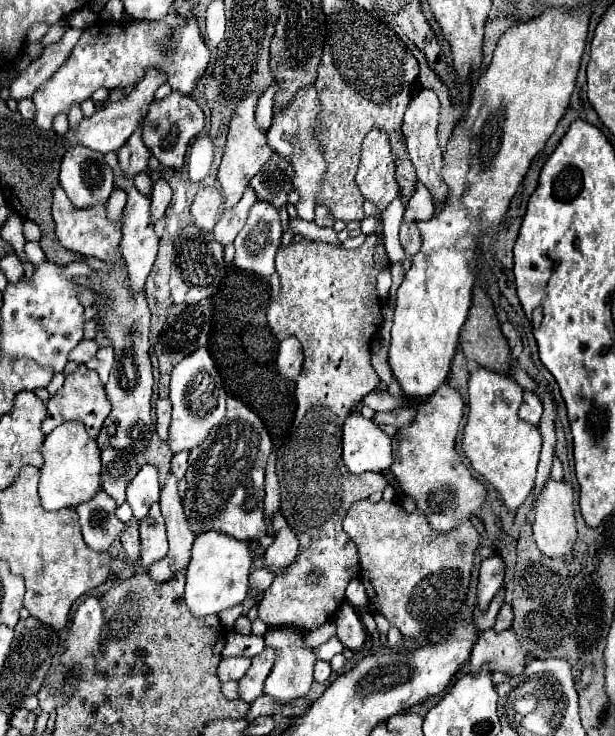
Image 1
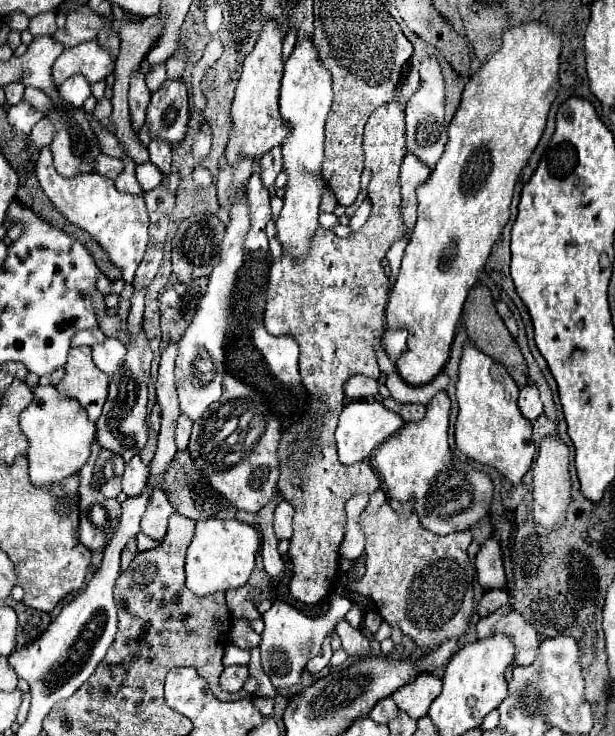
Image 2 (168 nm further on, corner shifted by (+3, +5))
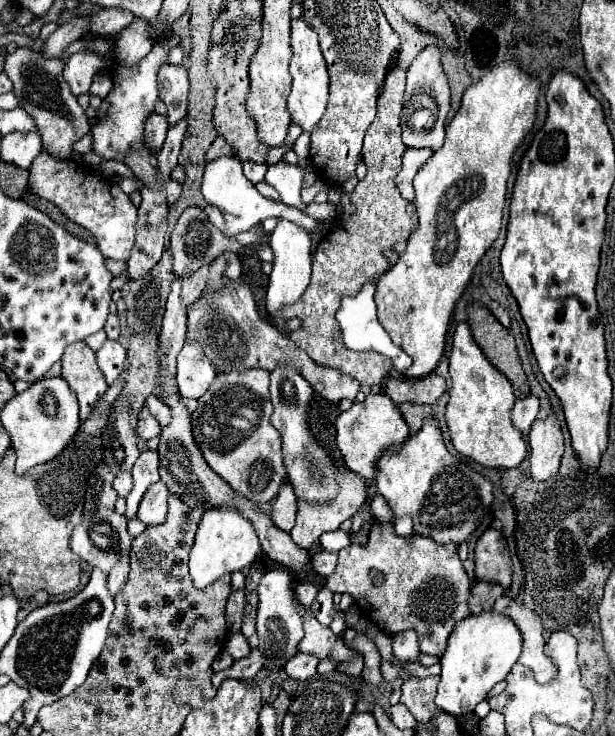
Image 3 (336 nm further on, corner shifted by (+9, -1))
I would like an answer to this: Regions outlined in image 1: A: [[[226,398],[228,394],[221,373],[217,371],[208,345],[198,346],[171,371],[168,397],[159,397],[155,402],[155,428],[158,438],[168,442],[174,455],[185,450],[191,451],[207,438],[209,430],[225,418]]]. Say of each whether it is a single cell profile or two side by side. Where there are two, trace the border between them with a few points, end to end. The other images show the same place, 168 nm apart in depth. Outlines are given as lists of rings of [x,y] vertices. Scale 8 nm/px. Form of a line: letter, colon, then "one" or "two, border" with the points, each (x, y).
A: two, border (168, 396), (171, 404), (171, 419), (168, 425), (167, 440)

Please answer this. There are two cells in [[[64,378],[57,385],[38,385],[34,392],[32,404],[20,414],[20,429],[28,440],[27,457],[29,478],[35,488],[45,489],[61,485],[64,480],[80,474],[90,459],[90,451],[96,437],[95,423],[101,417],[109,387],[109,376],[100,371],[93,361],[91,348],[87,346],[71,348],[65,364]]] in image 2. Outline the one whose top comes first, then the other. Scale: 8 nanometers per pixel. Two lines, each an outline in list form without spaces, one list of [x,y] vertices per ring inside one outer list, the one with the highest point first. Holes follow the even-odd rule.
[[[87,346],[70,349],[65,369],[66,375],[55,385],[59,396],[78,401],[90,422],[96,423],[106,404],[109,376],[96,367]]]
[[[38,385],[33,392],[34,401],[20,414],[20,429],[29,443],[25,457],[31,485],[45,489],[80,474],[90,459],[96,429],[82,405],[59,396],[54,385]]]

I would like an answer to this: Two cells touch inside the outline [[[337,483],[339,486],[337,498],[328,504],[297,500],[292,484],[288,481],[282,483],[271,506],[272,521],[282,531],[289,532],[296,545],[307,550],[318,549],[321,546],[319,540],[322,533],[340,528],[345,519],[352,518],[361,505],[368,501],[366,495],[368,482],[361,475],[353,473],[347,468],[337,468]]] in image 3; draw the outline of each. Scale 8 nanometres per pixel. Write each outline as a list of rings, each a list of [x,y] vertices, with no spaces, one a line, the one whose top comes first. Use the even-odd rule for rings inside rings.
[[[337,468],[337,483],[339,486],[336,500],[328,504],[312,503],[304,500],[297,500],[297,513],[295,514],[295,525],[289,531],[290,536],[296,545],[303,549],[318,549],[321,546],[319,540],[324,532],[334,531],[340,528],[345,519],[352,518],[352,515],[360,509],[361,505],[368,501],[366,488],[368,482],[361,475],[353,473],[347,468]]]
[[[290,482],[282,483],[278,488],[278,494],[272,503],[271,518],[276,527],[289,532],[295,525],[297,513],[297,498]]]

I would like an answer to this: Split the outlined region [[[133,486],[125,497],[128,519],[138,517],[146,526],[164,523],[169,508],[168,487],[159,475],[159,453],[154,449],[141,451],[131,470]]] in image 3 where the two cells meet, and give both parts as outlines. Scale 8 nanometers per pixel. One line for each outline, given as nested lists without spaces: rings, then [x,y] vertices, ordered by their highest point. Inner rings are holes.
[[[149,448],[141,451],[140,456],[138,456],[138,459],[136,459],[132,466],[131,474],[133,486],[130,493],[128,493],[128,496],[125,497],[127,504],[125,516],[128,519],[137,516],[140,500],[142,499],[144,492],[148,490],[148,487],[161,480],[159,475],[158,451]]]
[[[161,480],[153,483],[140,500],[137,517],[146,526],[164,523],[169,508],[170,494],[167,485]]]

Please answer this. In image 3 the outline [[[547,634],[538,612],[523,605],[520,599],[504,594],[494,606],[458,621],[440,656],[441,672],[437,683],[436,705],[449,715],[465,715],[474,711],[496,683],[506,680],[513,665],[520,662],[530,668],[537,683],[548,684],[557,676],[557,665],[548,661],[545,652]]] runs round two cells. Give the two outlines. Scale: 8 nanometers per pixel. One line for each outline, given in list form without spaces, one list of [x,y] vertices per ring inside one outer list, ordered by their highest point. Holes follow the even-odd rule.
[[[507,593],[496,599],[494,608],[496,612],[503,612],[512,618],[514,624],[519,626],[523,639],[520,664],[530,668],[537,683],[548,684],[553,681],[557,676],[557,665],[554,660],[548,661],[547,654],[544,653],[547,634],[538,612],[523,605],[520,599],[511,598]]]
[[[494,606],[485,608],[485,610],[477,612],[477,614],[469,614],[468,617],[458,621],[452,628],[447,647],[445,647],[445,651],[439,659],[442,671],[439,675],[439,683],[437,683],[435,702],[441,712],[453,716],[473,712],[480,701],[487,699],[488,692],[496,683],[506,680],[506,675],[508,675],[513,665],[519,662],[522,646],[523,639],[519,626],[516,626],[512,618],[504,615],[503,612],[496,612]]]

